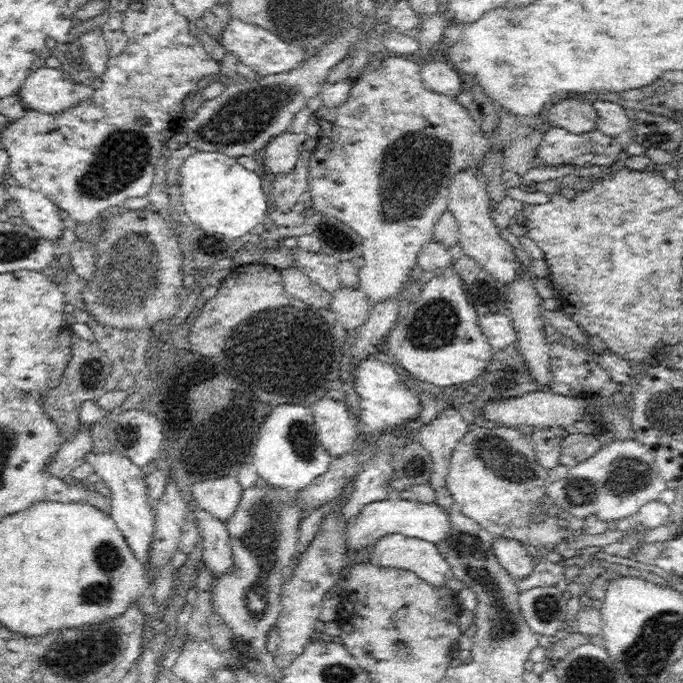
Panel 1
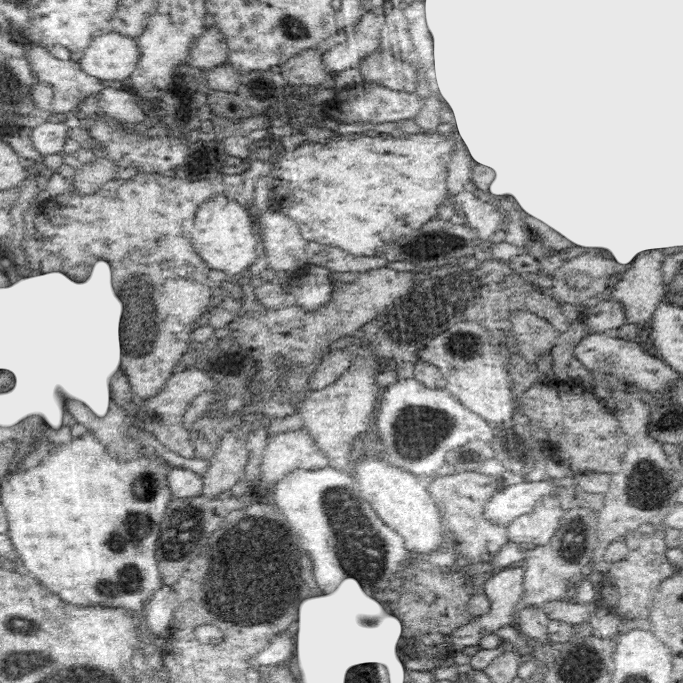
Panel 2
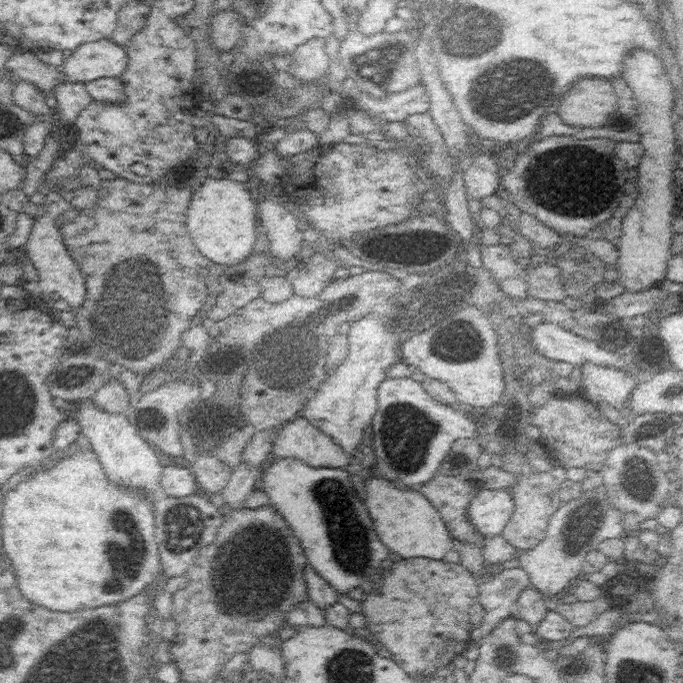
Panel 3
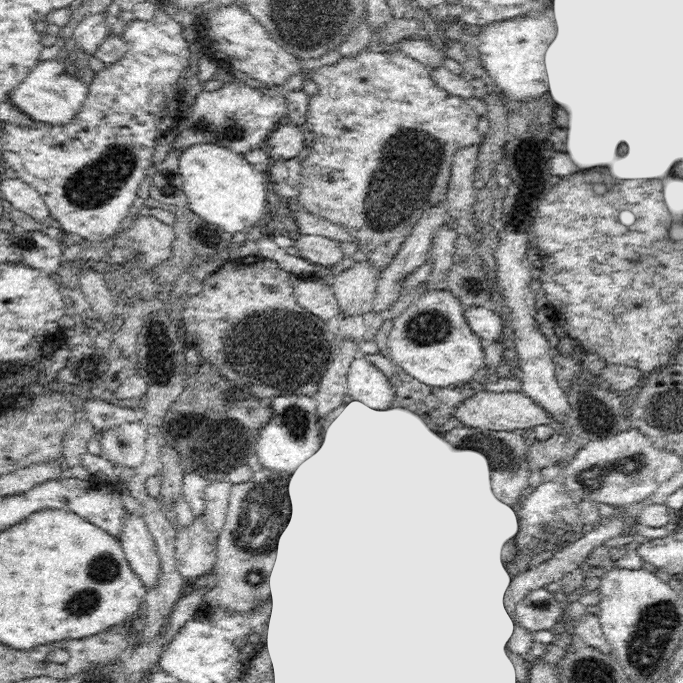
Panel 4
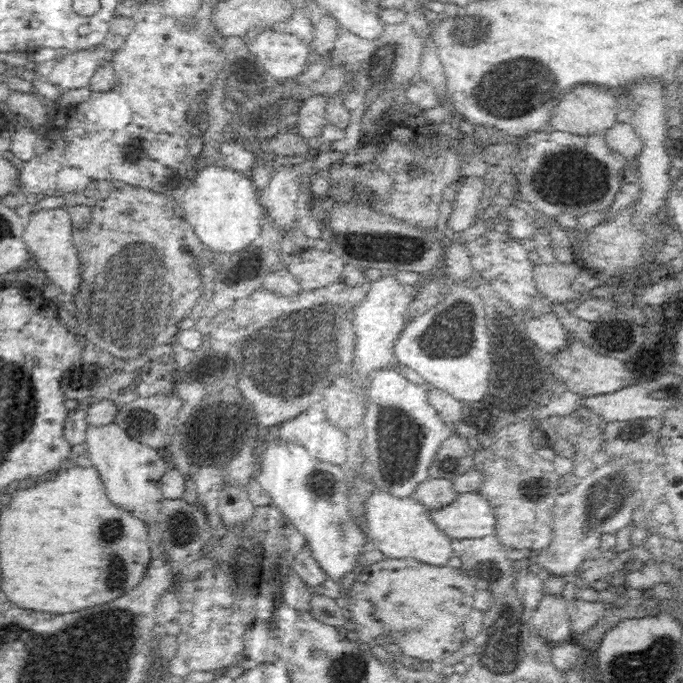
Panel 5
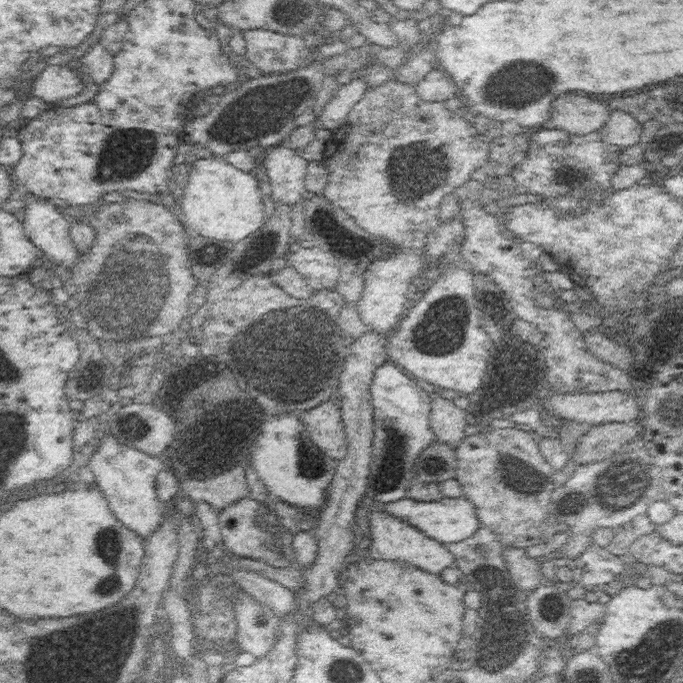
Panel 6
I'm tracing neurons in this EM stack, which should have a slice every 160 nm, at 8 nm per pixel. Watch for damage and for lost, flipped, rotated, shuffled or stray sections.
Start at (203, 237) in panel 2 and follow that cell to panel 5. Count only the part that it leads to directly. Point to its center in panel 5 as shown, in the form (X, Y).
(224, 207)

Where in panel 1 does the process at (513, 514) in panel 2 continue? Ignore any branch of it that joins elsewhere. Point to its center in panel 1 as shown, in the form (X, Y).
(428, 521)

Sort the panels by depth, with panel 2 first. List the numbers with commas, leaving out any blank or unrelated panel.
2, 3, 5, 6, 1, 4

